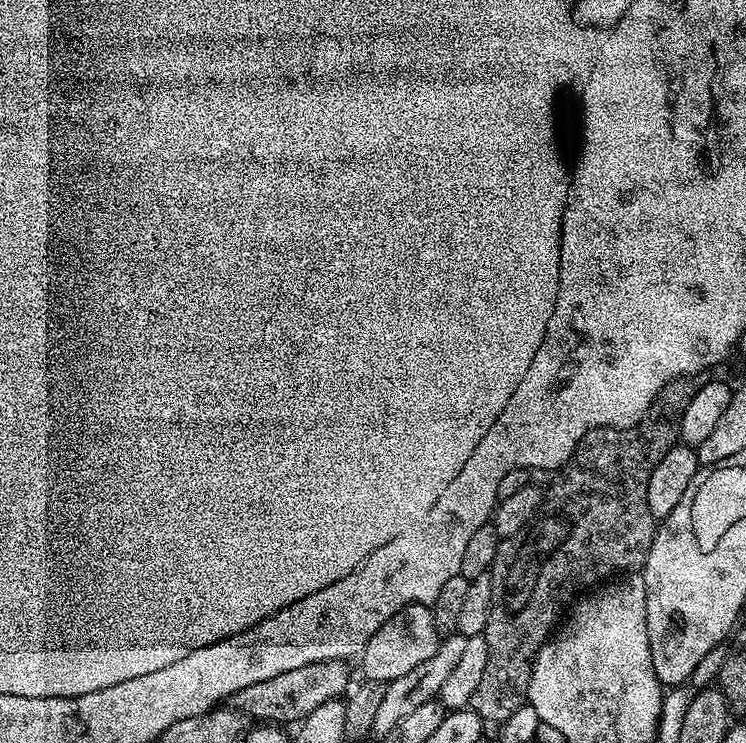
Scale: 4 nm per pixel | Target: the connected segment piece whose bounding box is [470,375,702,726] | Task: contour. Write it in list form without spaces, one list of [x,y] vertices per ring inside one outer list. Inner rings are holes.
[[[699,375],[674,378],[662,386],[648,413],[633,428],[590,430],[576,447],[576,453],[559,469],[557,476],[560,477],[552,485],[547,485],[544,500],[535,518],[522,526],[518,534],[501,539],[496,560],[490,569],[490,622],[486,622],[486,630],[482,633],[488,644],[486,674],[482,674],[482,682],[478,682],[478,690],[474,690],[470,701],[471,707],[483,718],[485,725],[504,724],[506,718],[510,718],[510,714],[514,714],[514,710],[526,702],[532,663],[541,646],[561,623],[564,603],[568,599],[571,601],[579,588],[587,589],[617,574],[632,574],[643,569],[658,533],[658,521],[650,514],[650,506],[646,502],[646,486],[650,486],[650,474],[654,474],[654,466],[658,466],[658,462],[662,462],[662,458],[666,458],[668,451],[676,447],[680,440],[682,414],[686,414],[686,406],[690,406],[694,394],[698,394],[701,383]]]

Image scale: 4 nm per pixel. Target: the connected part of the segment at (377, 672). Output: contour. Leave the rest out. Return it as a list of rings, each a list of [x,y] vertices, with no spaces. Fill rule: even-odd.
[[[408,604],[394,618],[390,618],[366,642],[363,652],[359,653],[358,661],[364,667],[363,675],[369,680],[389,681],[402,678],[409,670],[414,670],[426,658],[431,658],[438,650],[442,639],[440,627],[436,625],[431,607],[427,604]]]

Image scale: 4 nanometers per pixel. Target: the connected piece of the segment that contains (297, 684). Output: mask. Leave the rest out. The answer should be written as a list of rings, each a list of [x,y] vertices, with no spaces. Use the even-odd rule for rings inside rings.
[[[343,659],[310,662],[306,666],[298,666],[298,670],[286,670],[286,674],[278,674],[274,678],[266,678],[266,682],[254,682],[254,686],[246,686],[230,697],[231,707],[239,712],[247,712],[249,717],[259,721],[299,722],[310,710],[322,706],[322,702],[335,700],[347,693],[348,668]],[[258,716],[258,717],[256,717]]]

